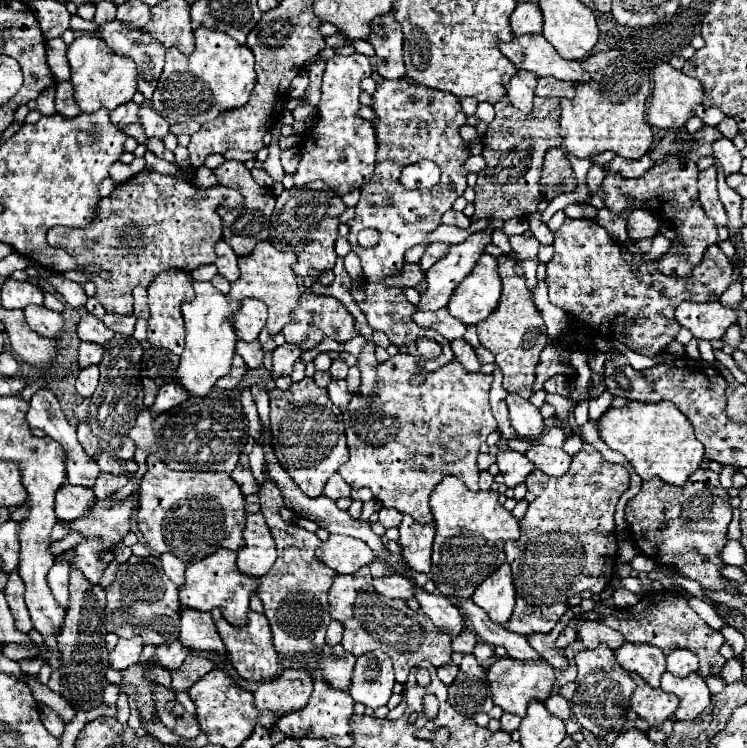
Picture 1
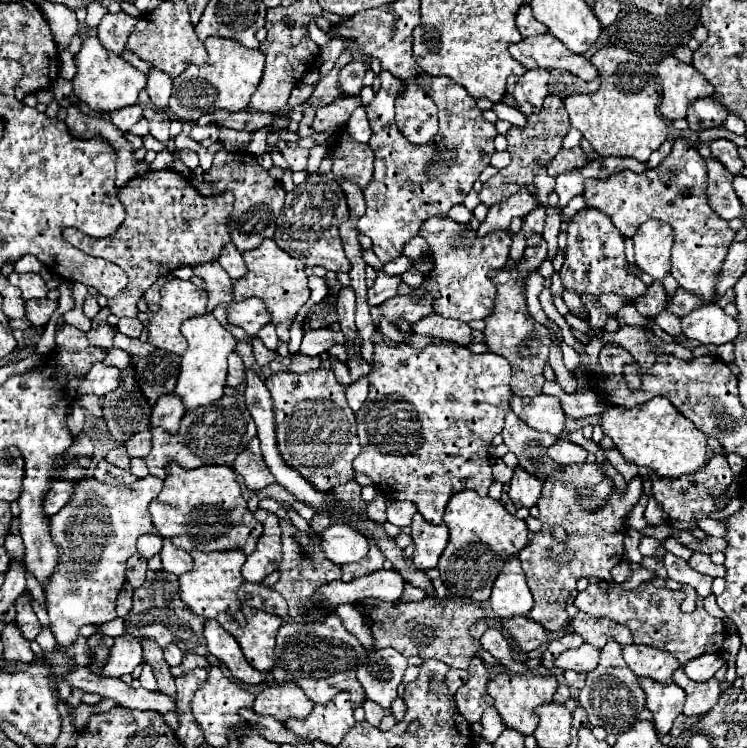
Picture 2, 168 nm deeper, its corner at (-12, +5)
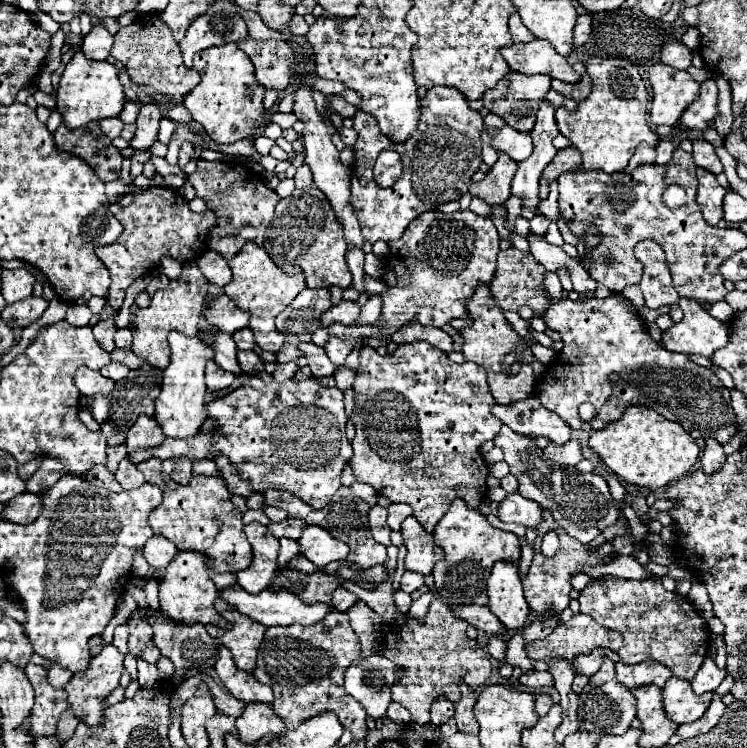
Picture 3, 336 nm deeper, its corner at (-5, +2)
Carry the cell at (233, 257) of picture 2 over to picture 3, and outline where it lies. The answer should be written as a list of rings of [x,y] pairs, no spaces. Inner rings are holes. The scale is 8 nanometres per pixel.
[[[205,251],[199,261],[197,261],[201,273],[207,277],[209,283],[217,285],[217,287],[223,287],[225,283],[231,281],[231,269],[227,265],[227,261],[219,255],[219,253],[213,253],[213,251]]]

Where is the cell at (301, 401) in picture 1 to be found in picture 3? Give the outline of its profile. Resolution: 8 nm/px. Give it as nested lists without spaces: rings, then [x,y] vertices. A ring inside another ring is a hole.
[[[315,379],[307,381],[289,381],[289,383],[265,383],[265,381],[247,381],[239,385],[229,395],[215,399],[205,405],[207,407],[207,419],[213,421],[211,431],[201,431],[195,437],[189,439],[165,439],[157,449],[141,449],[137,457],[133,457],[133,463],[141,463],[145,459],[157,457],[157,459],[179,459],[187,457],[191,461],[211,459],[215,455],[225,455],[239,471],[241,479],[251,483],[253,493],[265,493],[267,489],[279,489],[287,491],[313,509],[325,507],[331,497],[341,487],[339,475],[343,467],[349,463],[353,449],[345,435],[347,417],[343,411],[343,393],[333,387],[321,387]]]

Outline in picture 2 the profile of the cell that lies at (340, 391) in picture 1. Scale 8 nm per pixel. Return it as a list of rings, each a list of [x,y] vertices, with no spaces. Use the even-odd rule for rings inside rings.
[[[334,360],[332,362],[332,370],[336,374],[336,380],[342,384],[342,386],[350,386],[350,372],[348,372],[348,366],[346,362],[340,362],[340,360]]]

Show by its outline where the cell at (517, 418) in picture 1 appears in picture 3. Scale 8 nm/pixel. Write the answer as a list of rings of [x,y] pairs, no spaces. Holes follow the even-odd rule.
[[[535,397],[509,405],[493,405],[491,413],[521,435],[543,435],[557,445],[563,445],[571,439],[571,427],[557,413],[545,411]]]

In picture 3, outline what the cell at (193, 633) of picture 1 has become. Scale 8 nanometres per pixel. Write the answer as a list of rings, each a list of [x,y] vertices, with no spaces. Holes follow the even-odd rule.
[[[227,647],[219,649],[219,659],[217,659],[215,671],[217,671],[221,683],[229,689],[229,693],[235,699],[239,699],[243,703],[273,705],[273,691],[269,689],[269,685],[261,685],[251,673],[237,669]]]

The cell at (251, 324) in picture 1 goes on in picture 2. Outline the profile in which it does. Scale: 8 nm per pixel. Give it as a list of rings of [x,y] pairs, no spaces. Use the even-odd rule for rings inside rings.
[[[246,298],[228,308],[228,322],[244,328],[248,336],[256,336],[270,322],[270,312],[260,298]]]

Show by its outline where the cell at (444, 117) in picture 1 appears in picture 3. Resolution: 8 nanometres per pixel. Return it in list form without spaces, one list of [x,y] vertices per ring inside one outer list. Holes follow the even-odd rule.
[[[433,87],[427,89],[421,97],[421,123],[407,137],[405,143],[389,141],[377,121],[369,113],[357,113],[353,119],[353,129],[357,131],[355,165],[357,169],[351,175],[351,205],[357,213],[361,233],[365,241],[393,241],[401,237],[405,227],[423,211],[437,209],[437,205],[447,201],[457,201],[467,193],[471,177],[479,171],[481,165],[481,131],[485,129],[483,117],[479,111],[473,111],[467,105],[467,99],[461,97],[455,89]],[[383,149],[395,149],[403,161],[403,175],[391,189],[379,189],[373,181],[373,161]]]

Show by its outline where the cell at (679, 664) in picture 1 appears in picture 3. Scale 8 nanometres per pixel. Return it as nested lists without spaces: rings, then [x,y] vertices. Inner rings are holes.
[[[707,657],[707,659],[703,661],[701,669],[697,671],[695,679],[691,681],[693,691],[695,691],[697,695],[703,695],[703,693],[707,693],[707,691],[715,691],[715,689],[719,687],[719,683],[725,679],[725,675],[727,675],[725,669],[719,669],[719,667],[715,665],[715,661],[713,661],[711,657]]]

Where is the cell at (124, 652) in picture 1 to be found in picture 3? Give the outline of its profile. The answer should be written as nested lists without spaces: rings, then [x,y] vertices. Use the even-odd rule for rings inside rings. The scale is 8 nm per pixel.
[[[105,645],[103,651],[93,657],[89,669],[83,675],[73,675],[71,681],[65,685],[65,691],[69,695],[69,705],[71,711],[77,719],[81,719],[85,725],[89,727],[97,727],[105,721],[105,707],[103,707],[103,699],[109,697],[117,687],[119,687],[119,679],[123,675],[123,655],[117,651],[117,647],[113,645]]]

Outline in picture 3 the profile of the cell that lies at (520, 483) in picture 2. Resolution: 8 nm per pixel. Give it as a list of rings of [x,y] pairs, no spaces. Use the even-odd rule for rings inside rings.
[[[511,493],[499,503],[499,519],[503,523],[517,523],[527,529],[537,529],[541,517],[543,509],[537,503],[521,497],[519,493]]]

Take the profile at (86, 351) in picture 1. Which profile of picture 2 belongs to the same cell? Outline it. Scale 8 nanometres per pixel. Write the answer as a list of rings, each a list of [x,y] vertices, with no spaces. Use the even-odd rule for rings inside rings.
[[[110,348],[110,350],[106,350],[104,366],[116,366],[116,368],[122,370],[124,366],[130,364],[130,360],[132,360],[132,356],[130,356],[130,354],[124,354],[124,350],[120,350],[120,348]]]

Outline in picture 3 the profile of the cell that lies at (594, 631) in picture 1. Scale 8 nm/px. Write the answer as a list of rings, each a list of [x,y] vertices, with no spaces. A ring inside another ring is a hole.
[[[577,613],[577,615],[571,617],[571,621],[559,623],[549,637],[527,643],[525,651],[527,651],[527,655],[529,655],[531,661],[545,661],[545,663],[549,663],[553,659],[573,661],[577,655],[589,655],[595,647],[609,647],[611,651],[617,651],[617,649],[621,649],[621,645],[623,645],[621,633],[617,633],[613,629],[605,629],[603,625],[599,625],[597,621],[593,621],[593,617],[589,617],[589,615]]]

